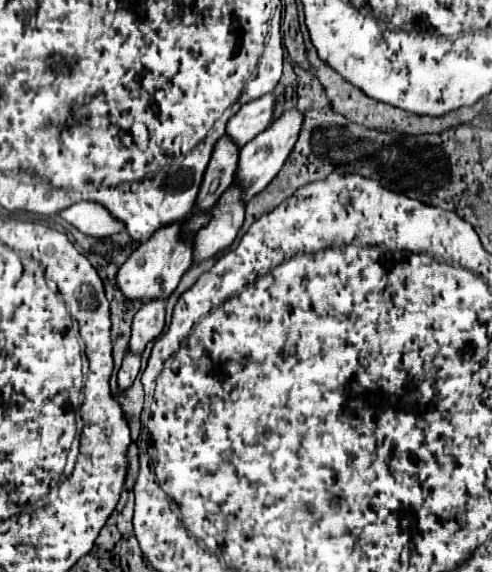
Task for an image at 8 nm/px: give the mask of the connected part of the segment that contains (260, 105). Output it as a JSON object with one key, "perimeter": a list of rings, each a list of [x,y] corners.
{"perimeter":[[[273,93],[261,97],[255,103],[243,105],[243,109],[239,109],[239,113],[227,123],[227,137],[241,149],[245,143],[249,143],[261,131],[267,129],[273,115],[273,105],[275,105]]]}

